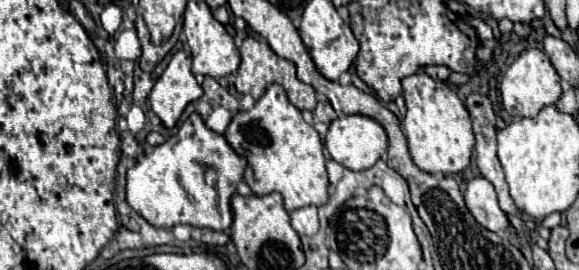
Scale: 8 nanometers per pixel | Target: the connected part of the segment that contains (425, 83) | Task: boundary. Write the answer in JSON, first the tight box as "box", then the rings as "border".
{"box":[402,72,474,174],"border":[[[416,72],[402,78],[404,98],[406,98],[406,118],[404,134],[408,138],[408,148],[414,164],[430,174],[454,174],[470,164],[474,150],[474,132],[470,114],[458,94],[442,80],[430,78],[426,72]]]}

